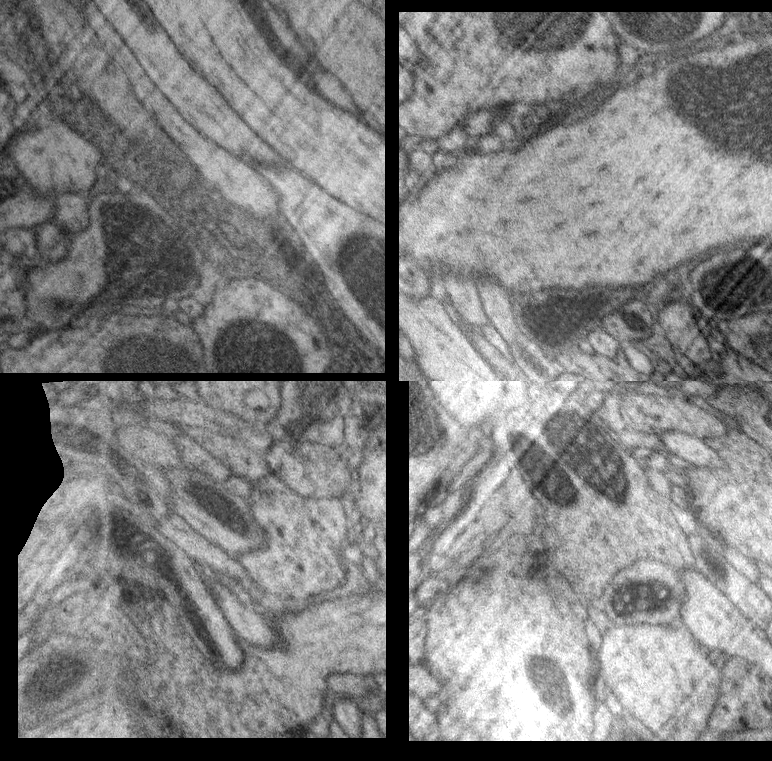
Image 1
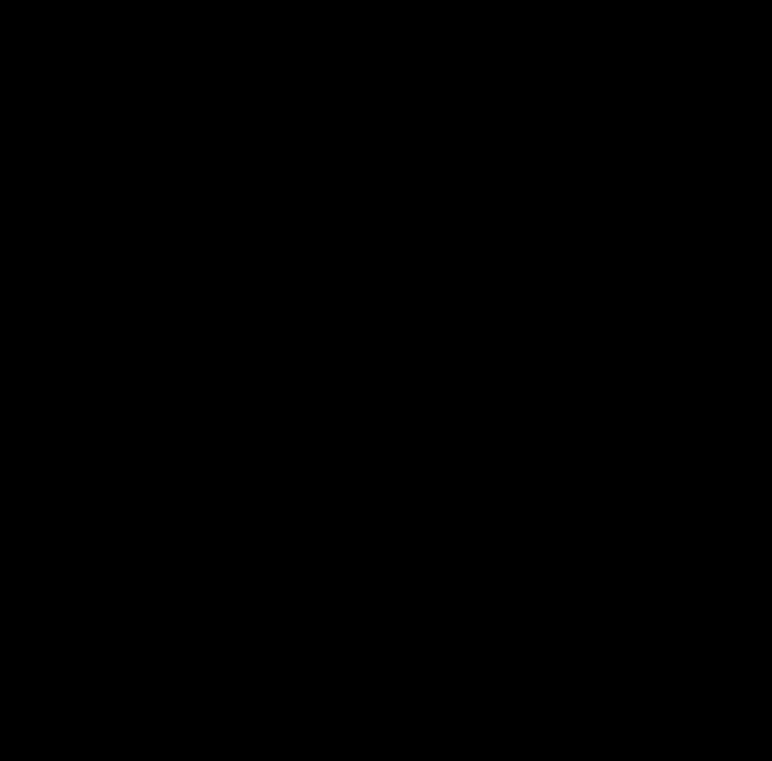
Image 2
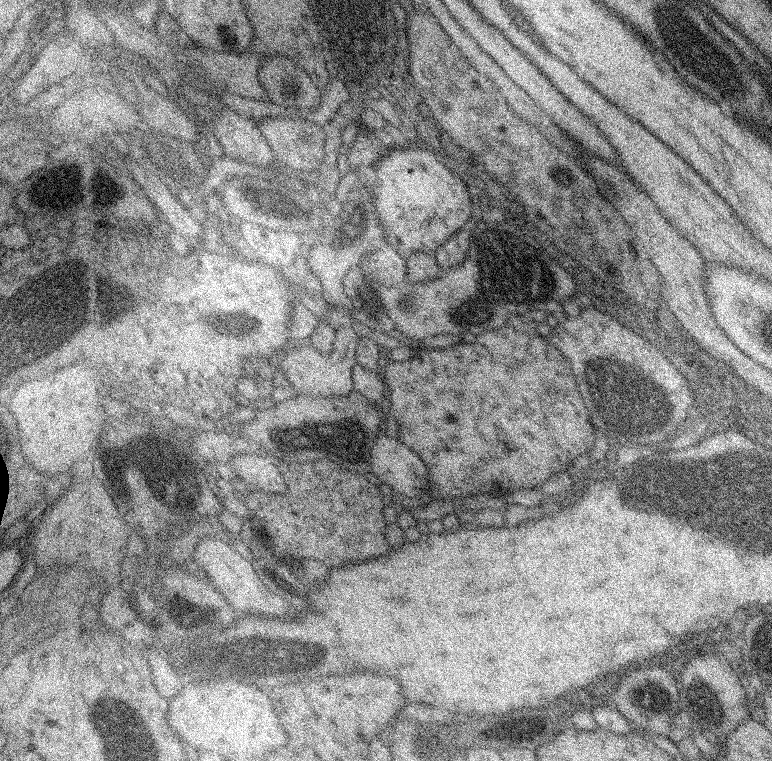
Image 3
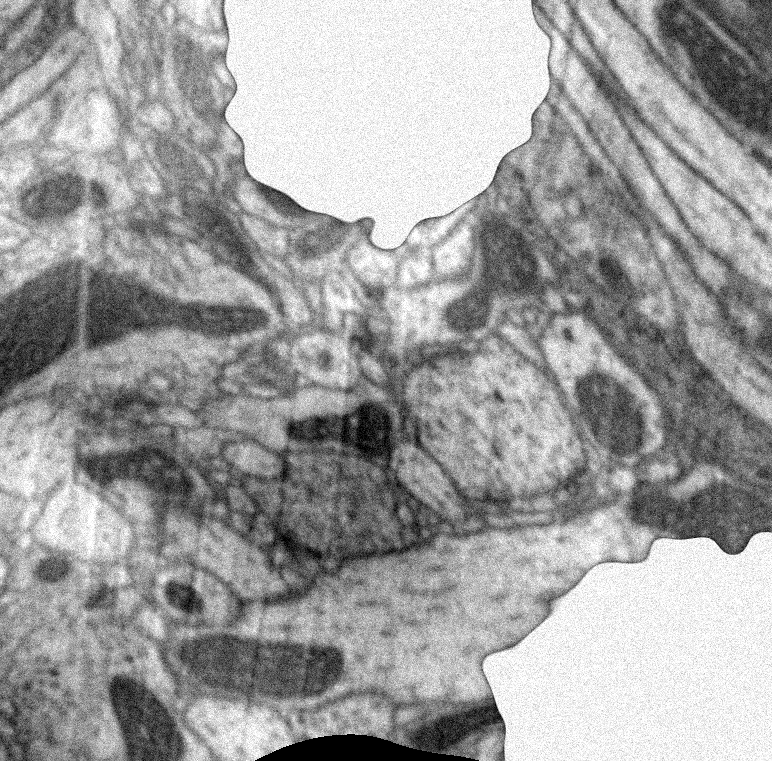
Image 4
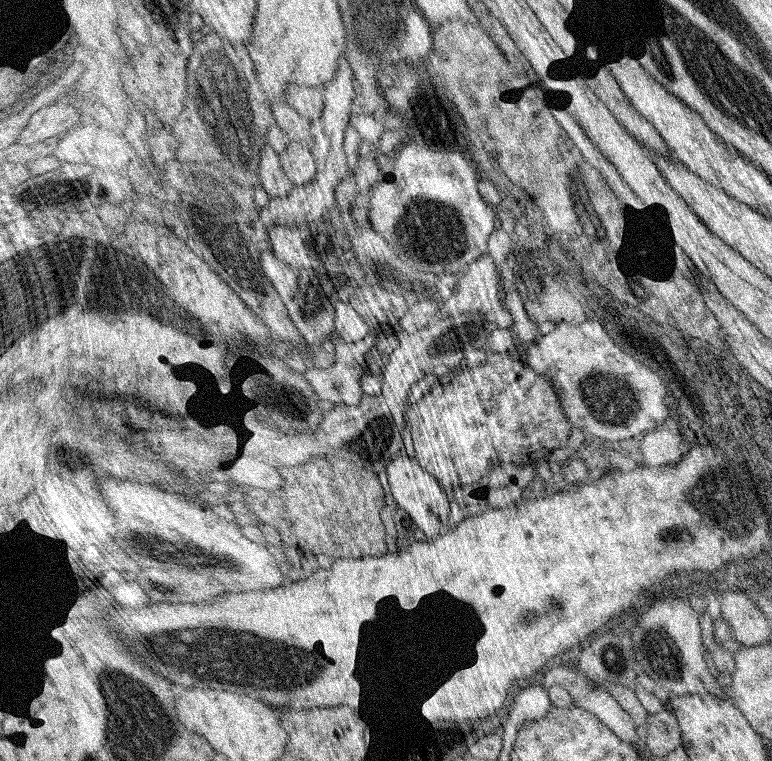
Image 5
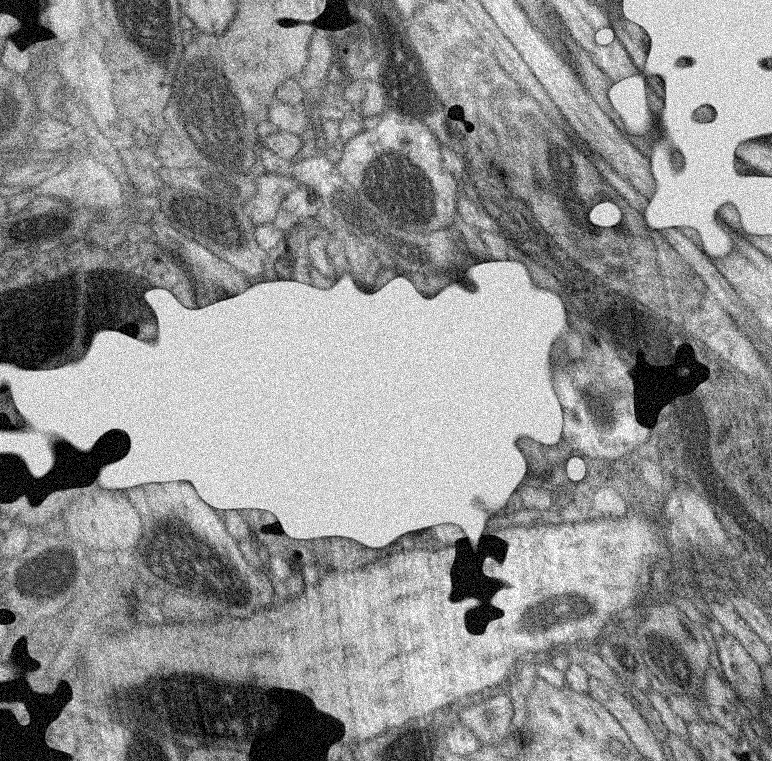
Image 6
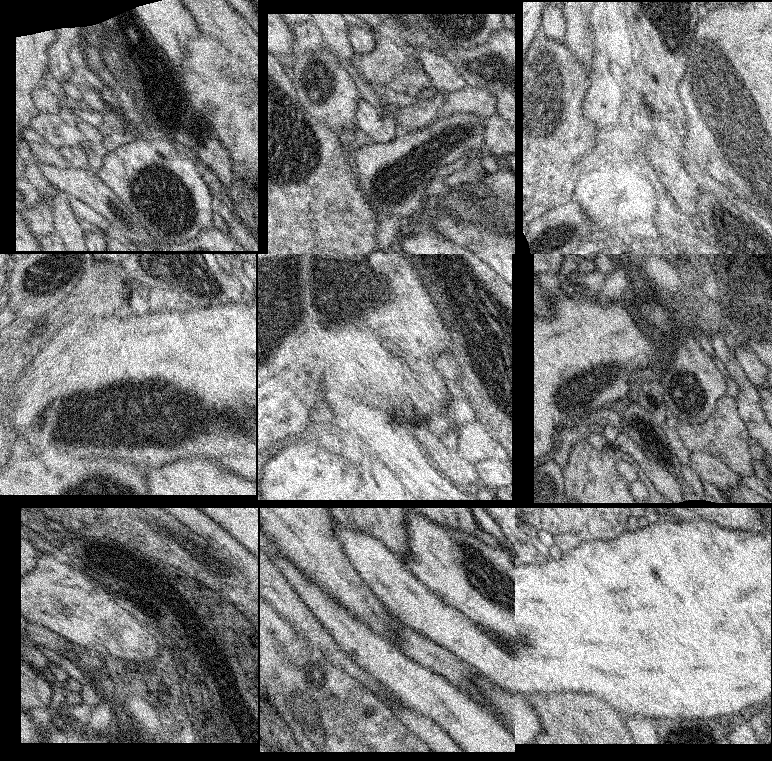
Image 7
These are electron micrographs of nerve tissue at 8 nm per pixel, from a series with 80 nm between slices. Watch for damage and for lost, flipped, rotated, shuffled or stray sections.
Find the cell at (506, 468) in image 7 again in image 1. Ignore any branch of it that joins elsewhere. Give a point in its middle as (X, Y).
(696, 451)

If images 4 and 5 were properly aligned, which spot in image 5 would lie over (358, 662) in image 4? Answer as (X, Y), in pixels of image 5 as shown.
(347, 660)

